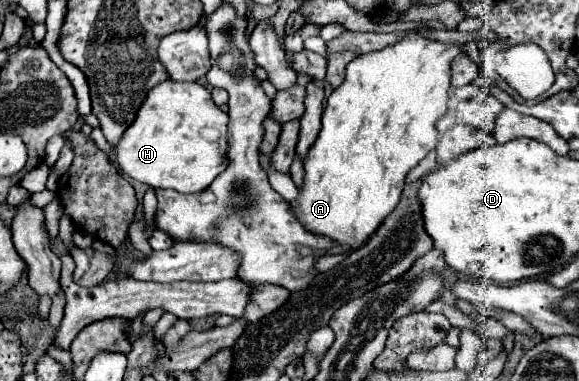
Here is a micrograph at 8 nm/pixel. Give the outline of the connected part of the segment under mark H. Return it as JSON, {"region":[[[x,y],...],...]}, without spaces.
{"region":[[[165,80],[151,90],[135,122],[117,146],[117,166],[133,180],[151,188],[171,188],[195,194],[211,186],[227,166],[227,114],[219,110],[211,92],[197,82]]]}

